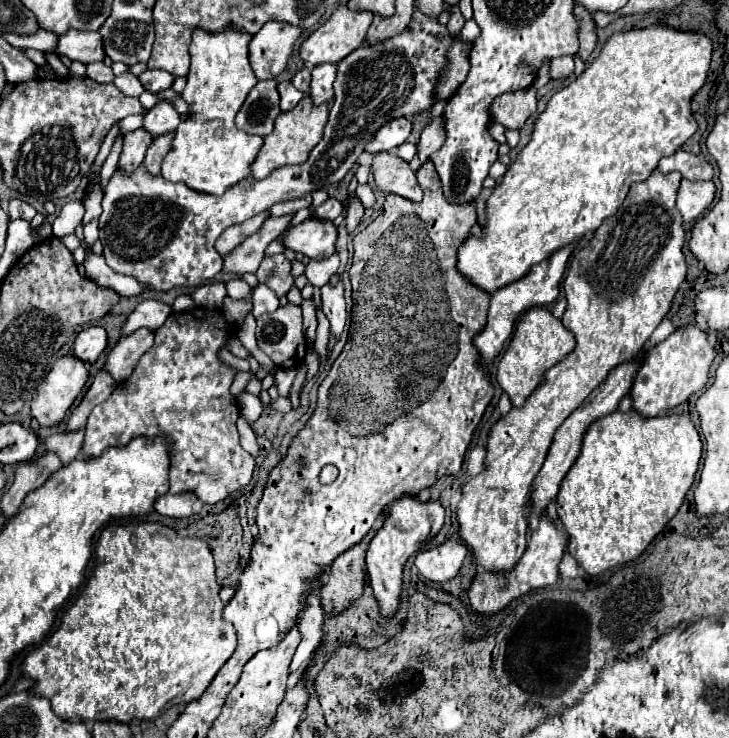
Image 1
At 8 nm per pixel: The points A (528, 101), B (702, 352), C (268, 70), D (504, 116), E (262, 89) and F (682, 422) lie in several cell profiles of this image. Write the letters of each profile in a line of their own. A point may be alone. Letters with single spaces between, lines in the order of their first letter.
A D
B
C
E
F

